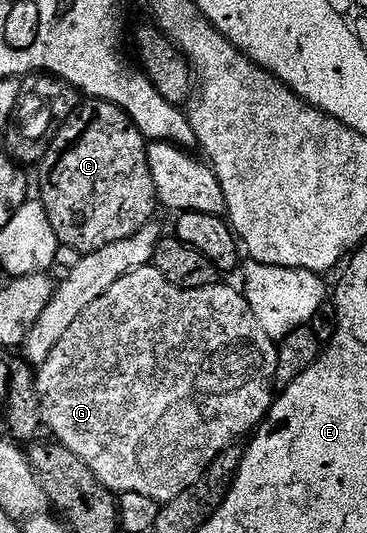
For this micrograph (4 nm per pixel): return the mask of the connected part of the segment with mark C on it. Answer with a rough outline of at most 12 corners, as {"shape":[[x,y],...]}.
{"shape":[[88,98],[38,164],[64,248],[156,218],[148,140]]}

